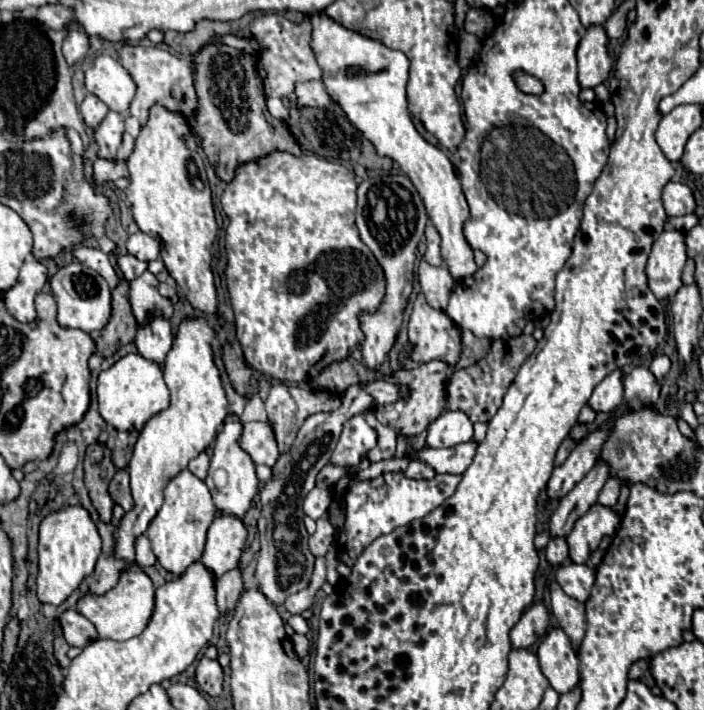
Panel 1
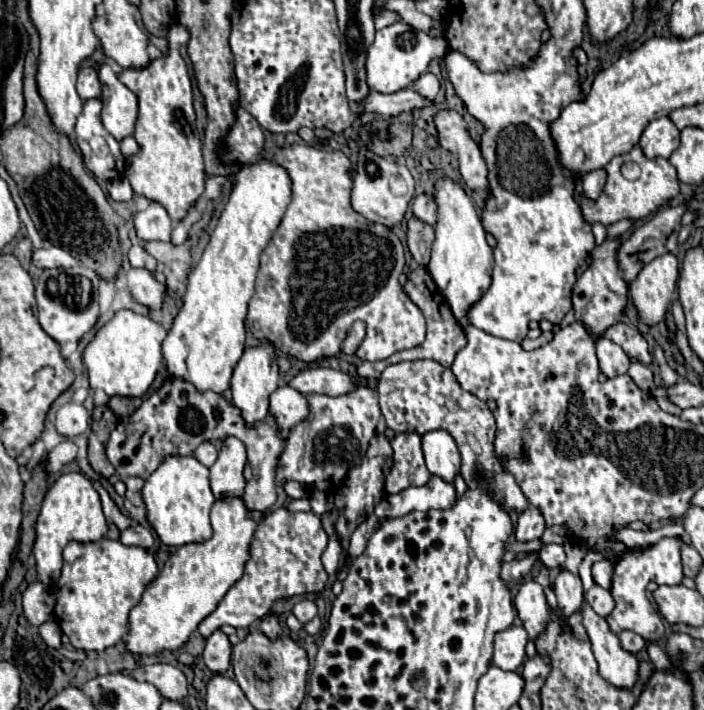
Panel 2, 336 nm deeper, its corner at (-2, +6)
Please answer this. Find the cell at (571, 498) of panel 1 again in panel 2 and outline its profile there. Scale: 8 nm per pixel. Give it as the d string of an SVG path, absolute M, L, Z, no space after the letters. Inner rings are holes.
M530 552L528 556L524 556L524 558L520 558L520 560L506 562L506 564L502 566L502 578L504 578L506 582L510 582L510 580L520 580L522 576L526 576L526 574L534 568L536 560L538 560L538 552Z

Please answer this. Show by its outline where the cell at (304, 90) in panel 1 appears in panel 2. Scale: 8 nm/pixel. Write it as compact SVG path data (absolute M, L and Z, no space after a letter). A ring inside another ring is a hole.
M404 88L400 92L394 94L380 94L380 92L368 92L368 96L364 96L358 102L364 110L364 114L380 114L384 118L390 116L398 116L402 112L412 112L416 108L424 108L430 106L432 102L422 98L420 94L416 94L412 88Z

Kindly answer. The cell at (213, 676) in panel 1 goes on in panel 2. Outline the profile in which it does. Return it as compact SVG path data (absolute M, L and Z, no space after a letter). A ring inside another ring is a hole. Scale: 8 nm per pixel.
M216 630L208 640L204 648L204 662L214 674L226 674L230 668L230 652L232 644L228 642L228 636L220 630Z

